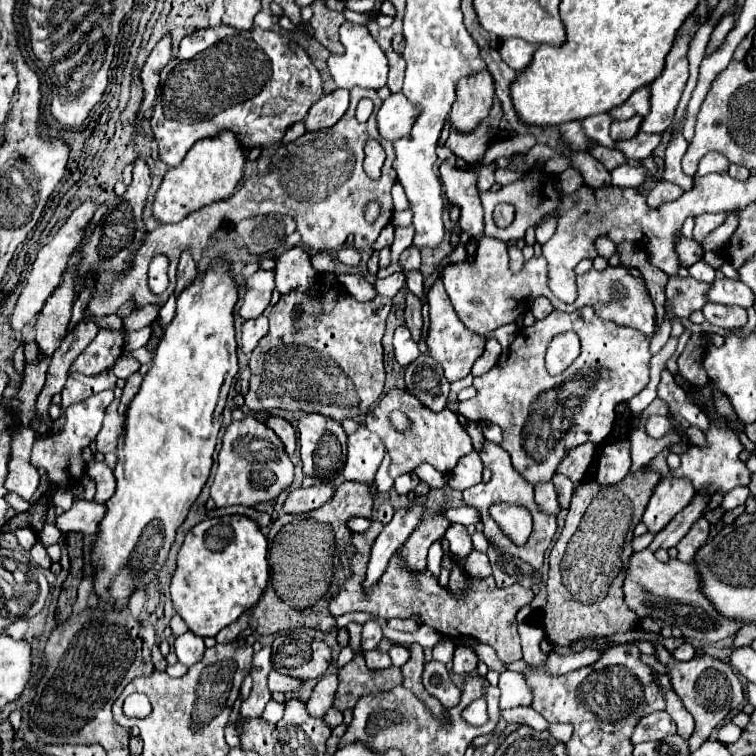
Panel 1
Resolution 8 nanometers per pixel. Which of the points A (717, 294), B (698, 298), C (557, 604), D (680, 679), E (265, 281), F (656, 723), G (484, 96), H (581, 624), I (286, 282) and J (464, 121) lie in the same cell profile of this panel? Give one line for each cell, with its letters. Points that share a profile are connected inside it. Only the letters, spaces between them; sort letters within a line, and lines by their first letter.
A
B
C H
D
E
F
G J
I

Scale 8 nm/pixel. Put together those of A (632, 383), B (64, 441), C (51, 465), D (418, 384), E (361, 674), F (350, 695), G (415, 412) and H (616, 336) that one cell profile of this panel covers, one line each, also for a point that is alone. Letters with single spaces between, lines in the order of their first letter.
A H
B C
D
E F
G

